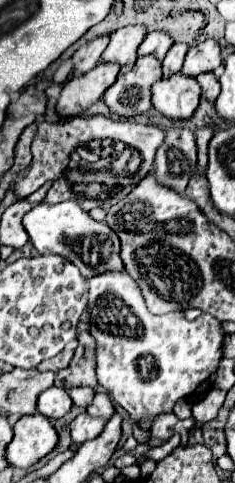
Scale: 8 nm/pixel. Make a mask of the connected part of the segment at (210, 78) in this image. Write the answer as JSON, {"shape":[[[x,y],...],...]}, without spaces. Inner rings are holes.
{"shape":[[[201,73],[201,75],[197,75],[197,81],[199,81],[201,89],[203,89],[203,97],[209,99],[209,101],[215,101],[217,95],[219,95],[219,81],[217,81],[217,77],[213,73]]]}

